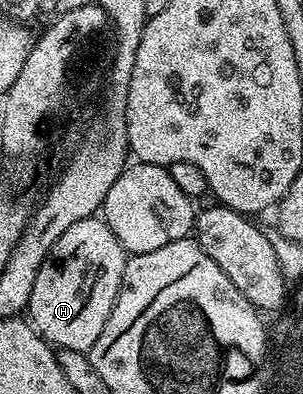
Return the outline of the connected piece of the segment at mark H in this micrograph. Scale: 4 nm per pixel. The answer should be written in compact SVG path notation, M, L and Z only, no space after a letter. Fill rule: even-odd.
M98 216L73 223L73 227L53 243L41 271L37 271L37 280L33 282L33 295L29 295L27 309L36 331L52 346L87 353L93 343L97 343L97 335L105 331L128 256L117 235L113 235Z

